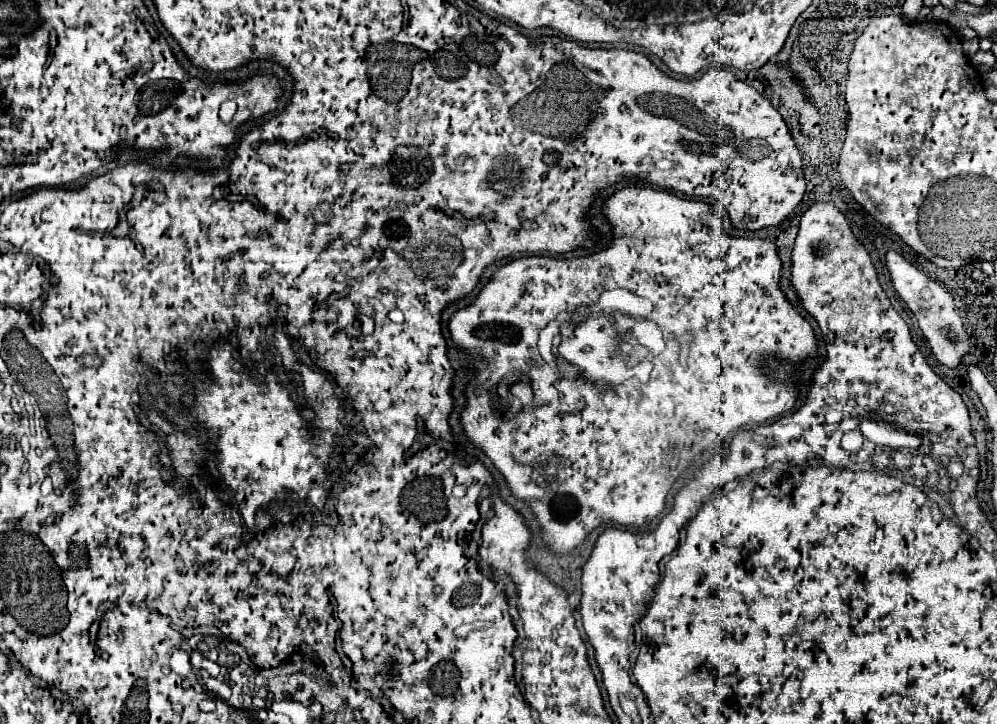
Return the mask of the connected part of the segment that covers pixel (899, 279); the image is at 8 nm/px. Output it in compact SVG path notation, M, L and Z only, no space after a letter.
M888 251L886 265L890 269L896 293L906 301L906 305L916 315L918 325L920 325L924 337L928 339L928 343L930 343L932 353L936 355L936 359L942 365L950 367L950 369L958 369L960 363L962 363L962 359L964 359L964 355L970 353L970 339L968 339L968 333L964 329L962 317L956 315L952 295L946 289L942 289L938 283L934 283L926 273L922 273L920 269L916 269L912 263L908 263L902 255L898 255L894 251Z

